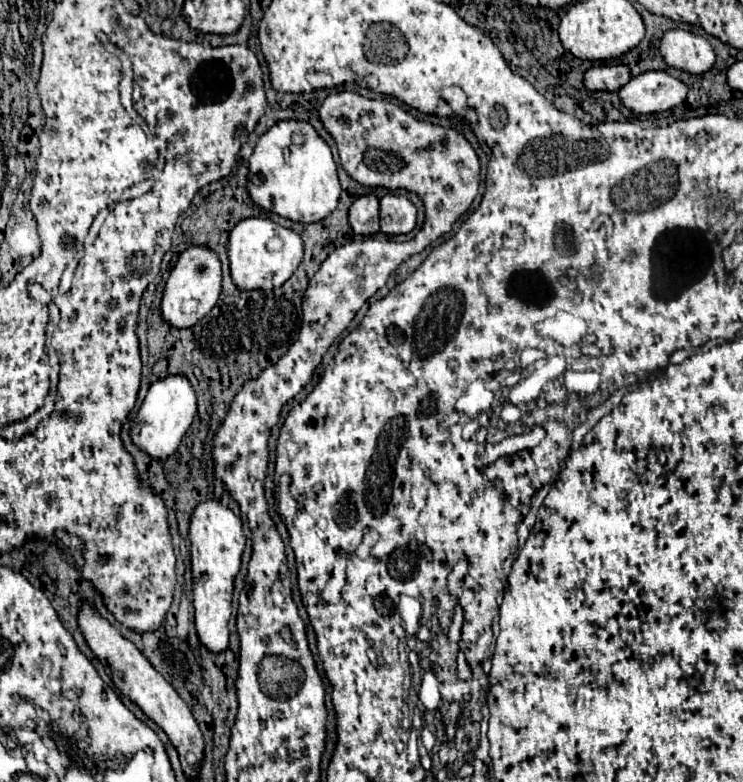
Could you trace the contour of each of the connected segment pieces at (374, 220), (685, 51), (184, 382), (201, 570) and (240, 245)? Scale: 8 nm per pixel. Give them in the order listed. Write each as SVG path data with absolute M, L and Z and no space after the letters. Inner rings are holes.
M362 195L350 207L350 225L358 235L380 231L380 201L376 195Z
M670 29L660 39L660 53L670 67L702 75L712 69L716 55L706 37L684 29Z
M168 375L150 385L148 395L136 415L136 423L132 429L132 441L142 451L146 451L150 457L166 459L178 449L196 413L198 413L198 399L196 399L196 391L192 383L184 375Z
M206 499L192 513L190 539L192 539L190 557L194 575L196 633L212 653L220 653L228 647L228 621L232 615L234 579L242 567L246 535L240 517L230 507L222 505L218 499Z
M250 217L240 221L230 231L228 257L232 279L240 289L274 289L284 285L300 267L304 257L304 243L302 237L288 227L276 225L270 219Z

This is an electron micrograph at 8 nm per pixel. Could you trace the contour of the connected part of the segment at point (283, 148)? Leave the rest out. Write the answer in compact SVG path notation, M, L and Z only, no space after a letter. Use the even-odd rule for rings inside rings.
M278 121L260 139L248 159L248 193L256 205L280 217L312 223L330 215L340 197L336 163L328 143L308 121Z

